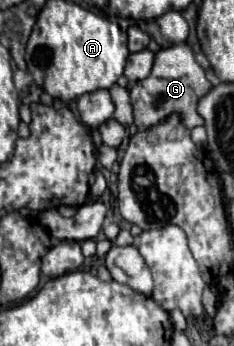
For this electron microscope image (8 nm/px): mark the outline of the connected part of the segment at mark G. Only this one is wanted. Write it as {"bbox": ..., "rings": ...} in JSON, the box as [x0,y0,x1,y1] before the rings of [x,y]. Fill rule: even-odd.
{"bbox":[130,43,210,129],"rings":[[[186,43],[180,45],[170,45],[166,49],[160,49],[156,53],[154,59],[154,67],[152,73],[138,81],[132,89],[130,89],[130,101],[134,107],[134,123],[136,127],[148,129],[156,123],[160,123],[164,117],[168,117],[172,111],[178,111],[180,117],[184,119],[184,125],[188,129],[196,127],[196,125],[204,125],[204,119],[200,119],[200,115],[196,113],[196,103],[202,95],[206,95],[210,91],[210,83],[204,75],[204,69],[196,63],[192,49]]]}

